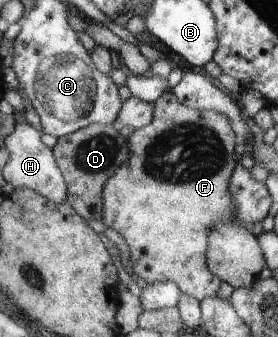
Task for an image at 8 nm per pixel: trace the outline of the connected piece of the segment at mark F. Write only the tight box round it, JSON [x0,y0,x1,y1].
[102,89,237,303]

